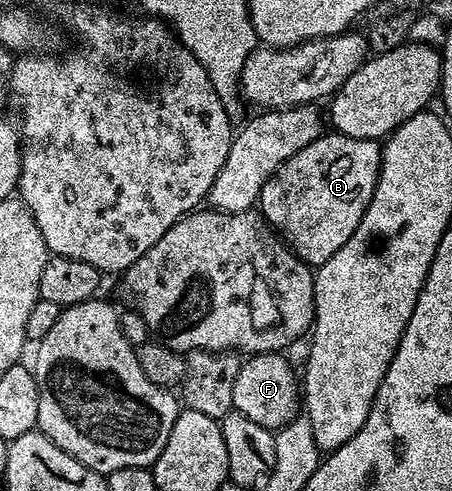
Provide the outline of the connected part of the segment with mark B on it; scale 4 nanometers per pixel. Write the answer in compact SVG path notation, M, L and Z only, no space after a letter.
M323 134L274 171L259 195L260 214L299 259L309 265L323 263L356 233L381 167L382 147L377 140Z

